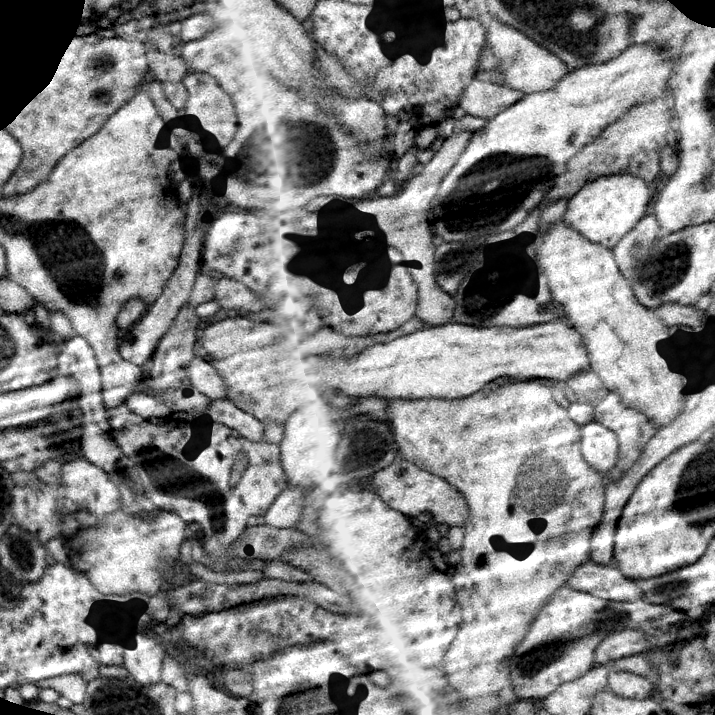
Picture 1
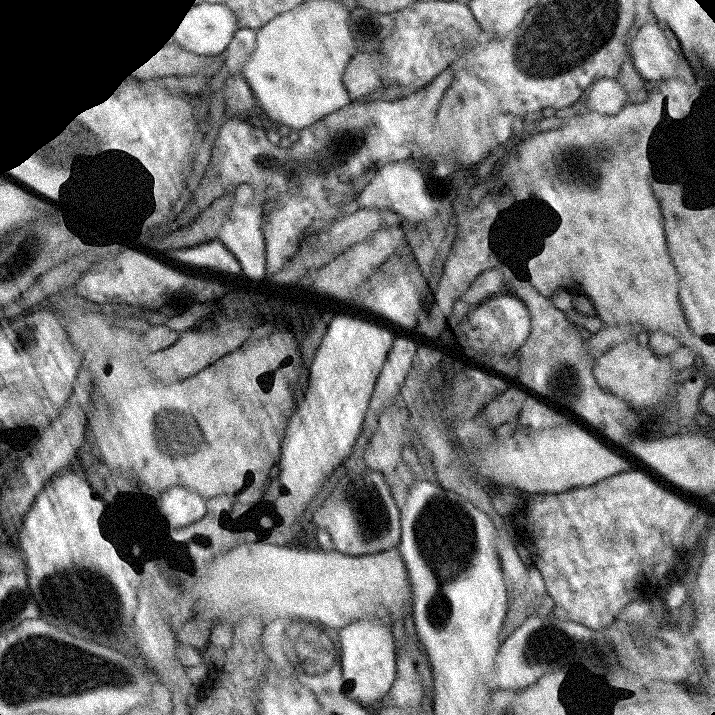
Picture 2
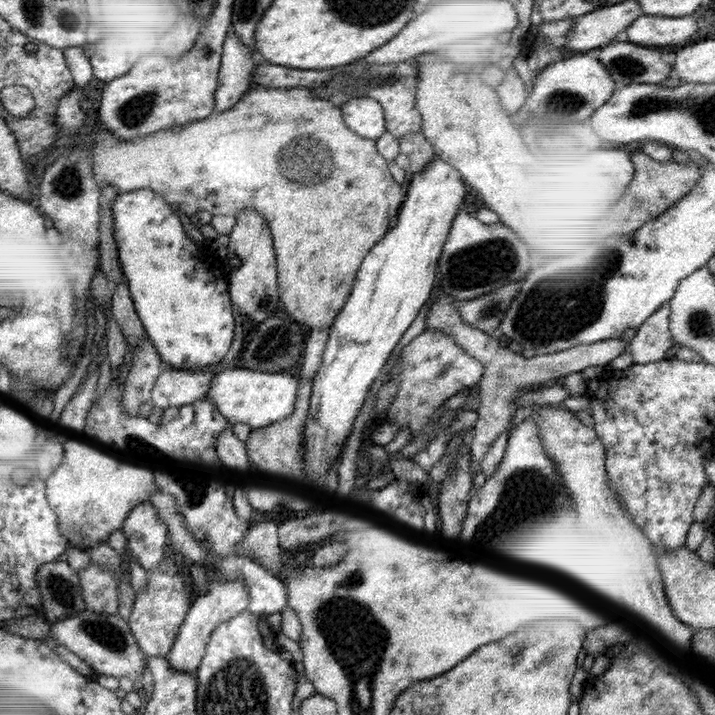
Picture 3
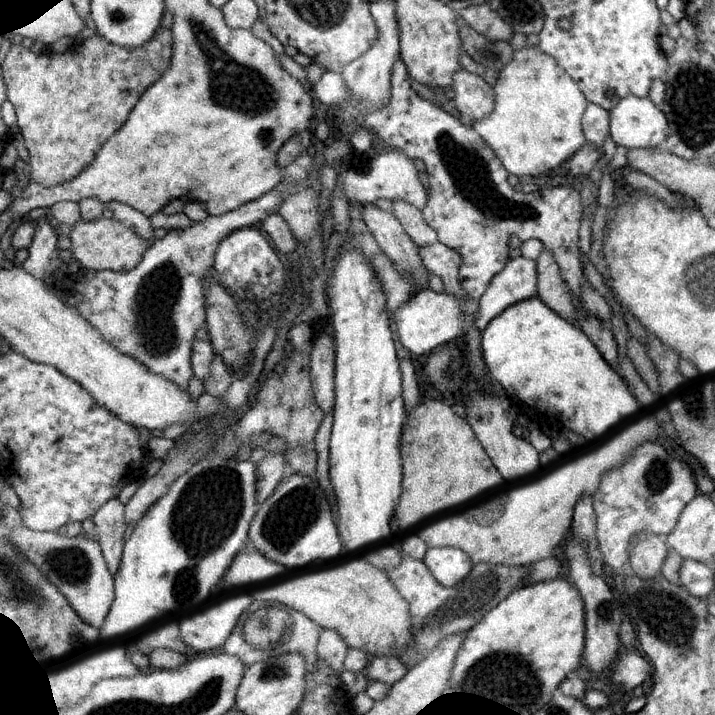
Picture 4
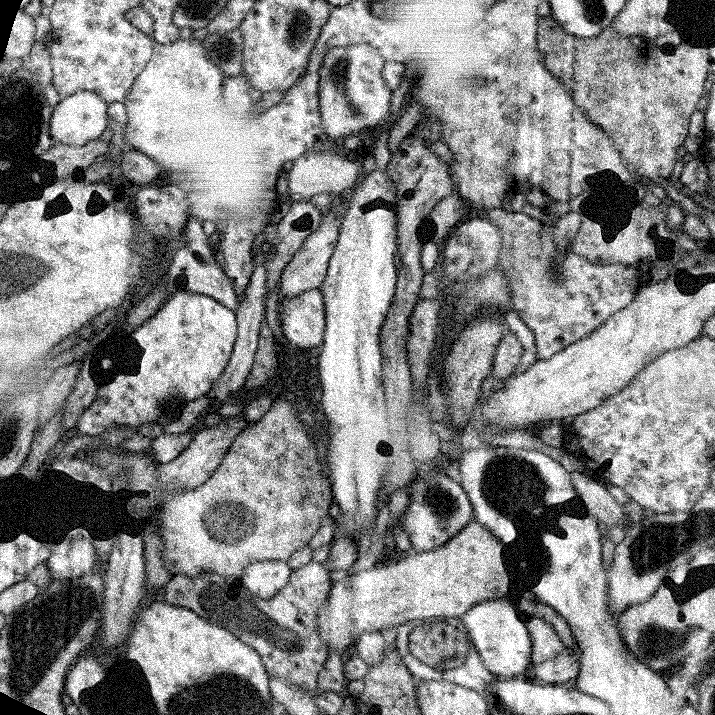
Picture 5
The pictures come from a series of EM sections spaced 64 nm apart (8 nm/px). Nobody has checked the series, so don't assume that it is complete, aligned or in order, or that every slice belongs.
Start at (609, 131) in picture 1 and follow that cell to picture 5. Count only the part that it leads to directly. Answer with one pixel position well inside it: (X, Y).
(546, 643)

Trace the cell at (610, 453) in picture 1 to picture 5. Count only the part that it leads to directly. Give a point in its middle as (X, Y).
(263, 578)

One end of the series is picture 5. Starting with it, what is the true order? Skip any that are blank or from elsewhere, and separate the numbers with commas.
5, 2, 4, 3, 1

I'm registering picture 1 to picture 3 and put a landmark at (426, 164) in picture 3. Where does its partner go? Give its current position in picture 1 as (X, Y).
(573, 369)

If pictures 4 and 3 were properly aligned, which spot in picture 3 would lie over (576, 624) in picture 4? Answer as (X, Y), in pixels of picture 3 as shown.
(276, 14)

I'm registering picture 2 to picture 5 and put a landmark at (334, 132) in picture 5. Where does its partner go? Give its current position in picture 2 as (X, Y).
(429, 155)

